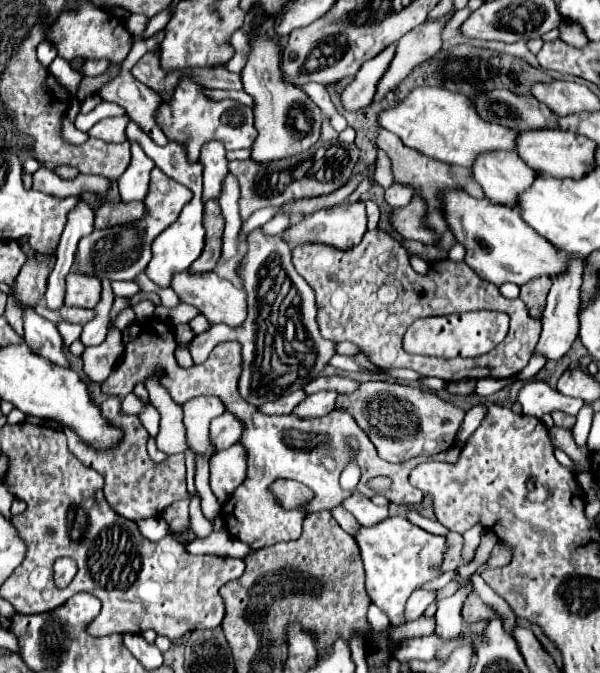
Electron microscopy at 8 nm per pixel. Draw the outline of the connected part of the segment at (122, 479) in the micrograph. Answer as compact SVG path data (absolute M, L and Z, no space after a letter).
M107 397L107 401L101 403L101 415L111 421L113 427L119 427L123 431L123 439L111 447L111 449L91 449L83 443L83 439L77 437L73 429L67 429L69 447L77 447L77 453L85 453L83 461L93 469L103 469L105 473L105 499L125 519L145 519L145 517L157 517L175 501L189 499L189 491L185 485L185 455L169 455L163 463L153 463L147 455L147 439L149 433L143 429L137 415L121 417L119 413L121 399L119 397Z

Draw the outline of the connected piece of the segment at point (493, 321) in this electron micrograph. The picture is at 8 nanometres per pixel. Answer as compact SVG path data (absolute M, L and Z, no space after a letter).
M467 311L441 317L425 317L415 321L403 339L403 347L409 353L433 355L433 357L479 357L495 349L507 335L509 315L503 311Z

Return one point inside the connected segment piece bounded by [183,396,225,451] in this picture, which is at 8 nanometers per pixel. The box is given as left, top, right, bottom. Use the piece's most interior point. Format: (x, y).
(198, 414)

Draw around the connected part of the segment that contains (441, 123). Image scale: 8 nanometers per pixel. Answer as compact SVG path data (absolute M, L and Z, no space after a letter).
M441 87L411 89L403 101L397 101L395 107L383 109L377 117L377 123L381 129L395 133L407 147L431 159L467 169L471 167L471 161L475 161L475 153L487 153L491 149L513 151L515 147L515 131L475 117L475 109L467 105L467 97Z

